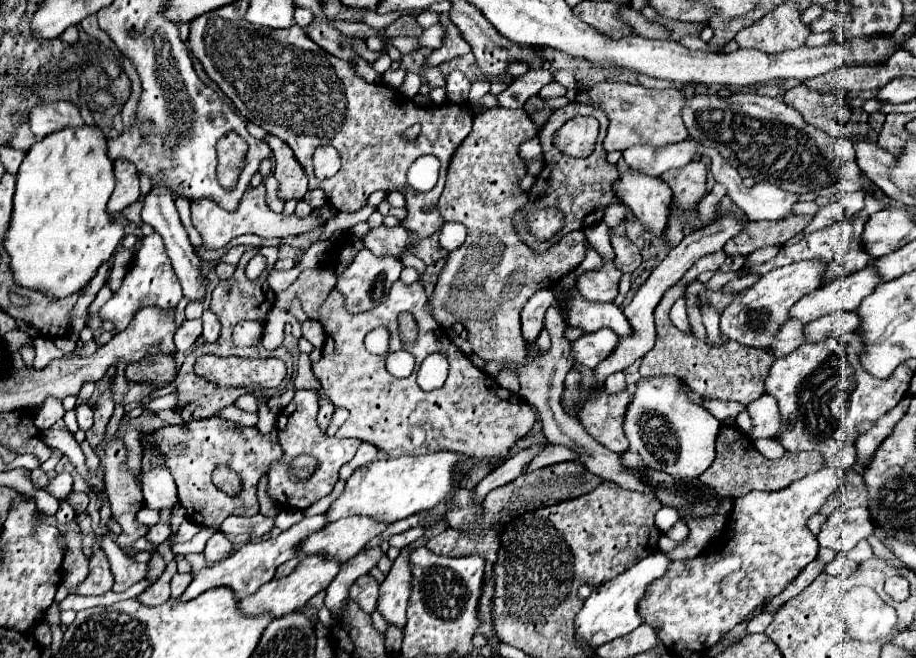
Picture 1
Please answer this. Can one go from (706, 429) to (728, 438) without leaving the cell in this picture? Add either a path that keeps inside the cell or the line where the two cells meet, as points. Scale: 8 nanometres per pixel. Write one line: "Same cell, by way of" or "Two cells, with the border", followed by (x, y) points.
Two cells, with the border (699, 478), (715, 460), (715, 443), (718, 430), (722, 424)

